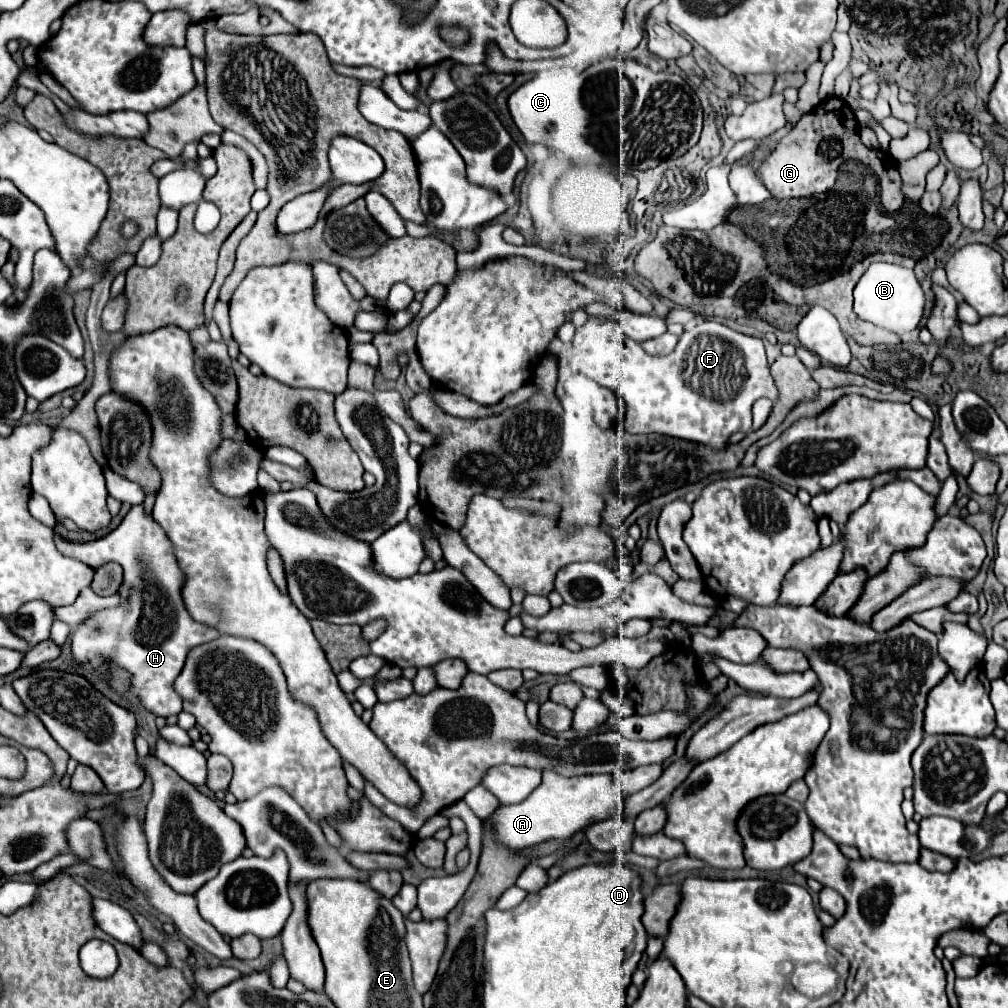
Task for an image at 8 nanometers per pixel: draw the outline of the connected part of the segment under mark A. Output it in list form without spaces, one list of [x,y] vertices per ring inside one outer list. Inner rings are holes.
[[[544,772],[542,784],[520,804],[500,806],[490,818],[494,818],[494,828],[498,838],[508,848],[528,848],[548,840],[568,840],[574,832],[592,826],[604,818],[618,818],[624,806],[626,794],[616,788],[612,774],[590,774],[564,778],[554,772]]]

